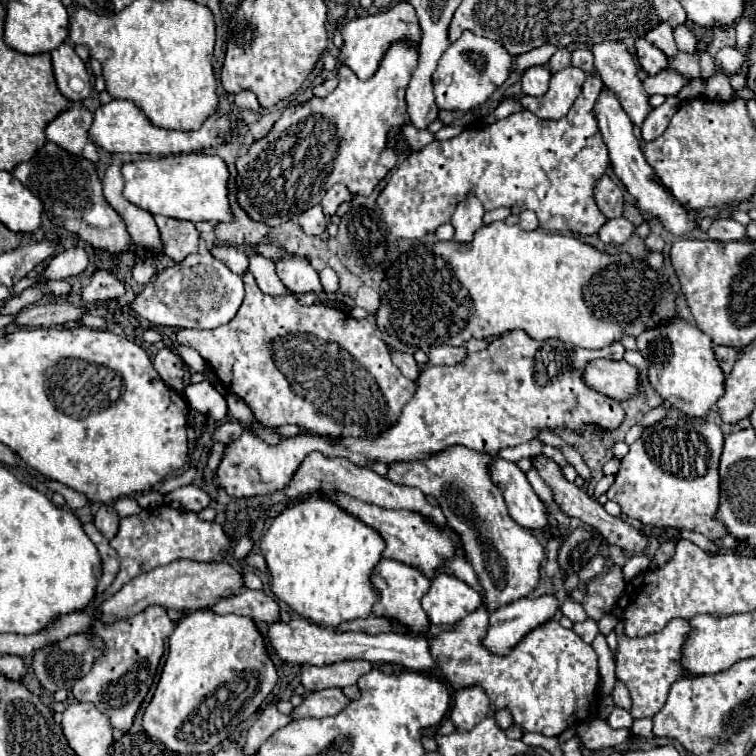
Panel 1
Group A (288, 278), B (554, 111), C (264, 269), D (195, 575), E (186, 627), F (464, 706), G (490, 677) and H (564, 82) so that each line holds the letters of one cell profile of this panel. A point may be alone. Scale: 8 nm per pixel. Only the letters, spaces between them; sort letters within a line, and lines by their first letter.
A
B H
C
D
E
F
G

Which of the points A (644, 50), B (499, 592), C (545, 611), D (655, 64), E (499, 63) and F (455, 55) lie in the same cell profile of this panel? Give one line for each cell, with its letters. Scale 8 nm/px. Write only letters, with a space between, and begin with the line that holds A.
A D
B
C
E F

